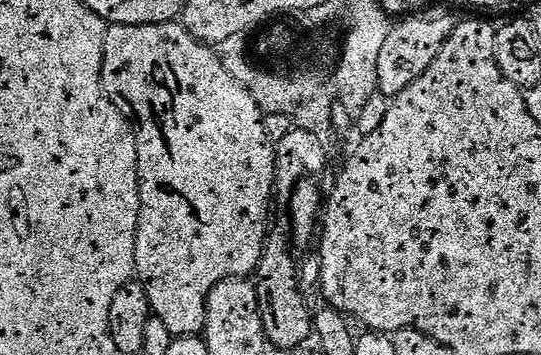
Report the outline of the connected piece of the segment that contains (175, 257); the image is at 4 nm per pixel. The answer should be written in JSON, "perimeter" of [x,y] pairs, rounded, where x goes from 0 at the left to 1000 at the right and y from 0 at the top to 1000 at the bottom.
{"perimeter":[[[333,62],[259,65],[257,70],[203,73],[194,90],[194,146],[187,186],[187,248],[194,268],[214,296],[224,321],[238,338],[250,372],[250,513],[257,521],[261,586],[253,614],[253,665],[250,668],[250,775],[266,803],[275,839],[275,873],[322,949],[344,944],[370,946],[379,930],[379,842],[397,803],[414,786],[442,786],[470,772],[490,710],[490,611],[497,600],[497,555],[508,544],[512,507],[512,442],[506,406],[490,383],[490,358],[482,349],[486,321],[471,285],[433,225],[392,130],[375,124],[357,96],[342,85]]]}

